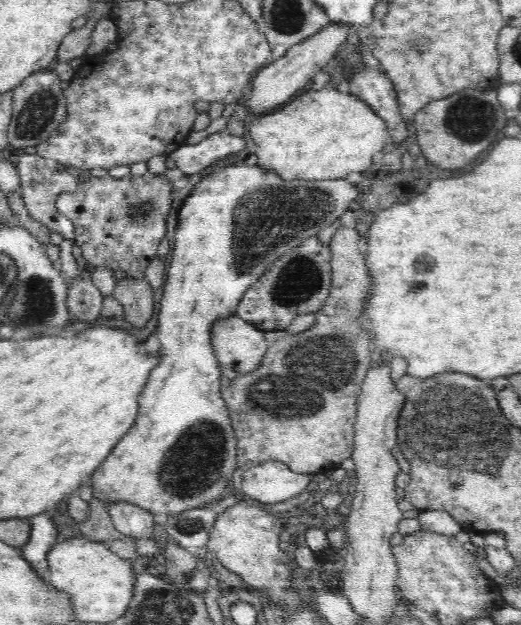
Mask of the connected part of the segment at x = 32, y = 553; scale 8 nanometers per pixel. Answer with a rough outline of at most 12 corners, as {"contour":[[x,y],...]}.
{"contour":[[53,511],[35,515],[29,541],[20,548],[25,561],[45,580],[46,553],[56,544]]}

